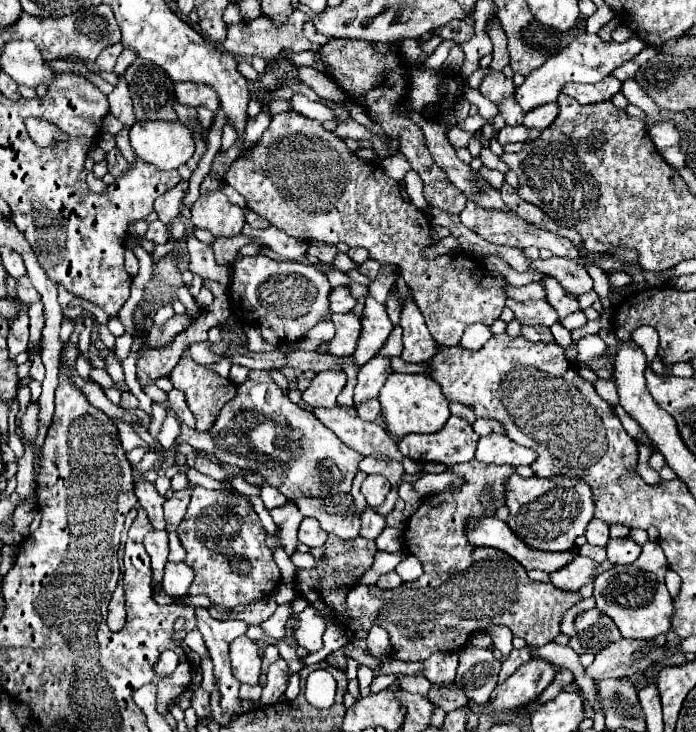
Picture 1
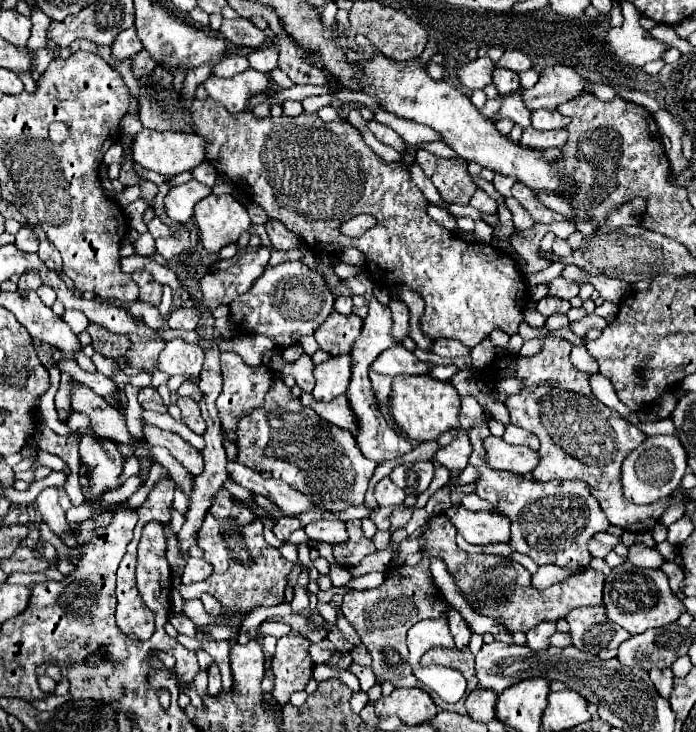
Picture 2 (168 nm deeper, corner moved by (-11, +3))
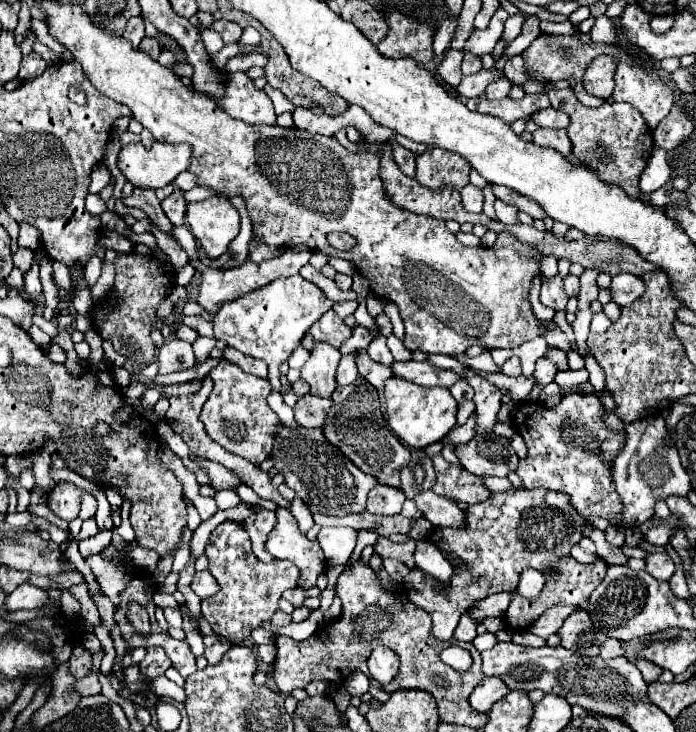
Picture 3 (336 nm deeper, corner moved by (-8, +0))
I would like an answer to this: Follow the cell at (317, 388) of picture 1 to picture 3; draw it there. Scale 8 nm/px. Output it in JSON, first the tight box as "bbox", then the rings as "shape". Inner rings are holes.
{"bbox":[302,343,342,397],"shape":[[[318,343],[310,351],[310,359],[302,367],[302,379],[310,385],[312,395],[332,397],[336,389],[336,367],[342,355],[328,343]]]}

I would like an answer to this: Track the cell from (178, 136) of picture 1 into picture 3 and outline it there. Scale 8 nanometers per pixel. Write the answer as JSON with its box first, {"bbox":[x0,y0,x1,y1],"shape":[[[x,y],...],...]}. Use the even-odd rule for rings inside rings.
{"bbox":[118,141,192,187],"shape":[[[154,141],[150,147],[144,147],[142,143],[130,143],[120,151],[118,157],[118,167],[124,173],[124,177],[136,185],[136,187],[166,187],[168,183],[172,183],[182,171],[190,169],[190,161],[192,161],[192,147],[188,147],[188,143],[180,143],[180,145],[172,145],[172,143],[162,143],[162,141]]]}

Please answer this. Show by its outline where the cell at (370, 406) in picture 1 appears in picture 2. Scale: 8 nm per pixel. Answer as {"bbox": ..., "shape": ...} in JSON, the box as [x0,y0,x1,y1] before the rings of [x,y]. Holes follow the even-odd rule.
{"bbox":[369,368,391,402],"shape":[[[369,368],[369,378],[371,378],[371,384],[373,384],[373,390],[375,390],[375,398],[377,402],[385,402],[389,398],[389,392],[391,392],[391,376],[383,376],[383,374],[377,374],[373,372],[373,368]]]}

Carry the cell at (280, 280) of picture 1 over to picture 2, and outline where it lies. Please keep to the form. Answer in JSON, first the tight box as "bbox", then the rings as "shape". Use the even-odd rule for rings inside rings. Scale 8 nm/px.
{"bbox":[229,262,333,348],"shape":[[[283,262],[275,268],[267,268],[253,288],[229,304],[229,318],[243,332],[269,336],[277,348],[293,346],[301,336],[315,334],[319,324],[333,310],[333,296],[327,290],[321,276],[301,262]]]}

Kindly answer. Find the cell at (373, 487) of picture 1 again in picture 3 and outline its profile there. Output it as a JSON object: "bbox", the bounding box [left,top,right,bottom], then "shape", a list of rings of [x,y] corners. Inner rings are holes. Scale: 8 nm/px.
{"bbox":[368,483,406,515],"shape":[[[378,483],[368,493],[368,511],[378,513],[378,515],[396,515],[396,513],[400,513],[404,499],[406,497],[400,489]]]}

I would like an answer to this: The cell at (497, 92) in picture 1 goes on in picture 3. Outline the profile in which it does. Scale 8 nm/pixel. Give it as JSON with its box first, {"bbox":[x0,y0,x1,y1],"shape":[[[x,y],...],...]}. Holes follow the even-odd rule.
{"bbox":[438,49,464,89],"shape":[[[450,49],[450,51],[446,53],[446,57],[442,59],[440,67],[438,67],[440,77],[442,77],[450,87],[454,87],[454,89],[460,85],[460,81],[462,81],[462,77],[464,77],[462,71],[460,71],[460,59],[462,59],[462,53]]]}

